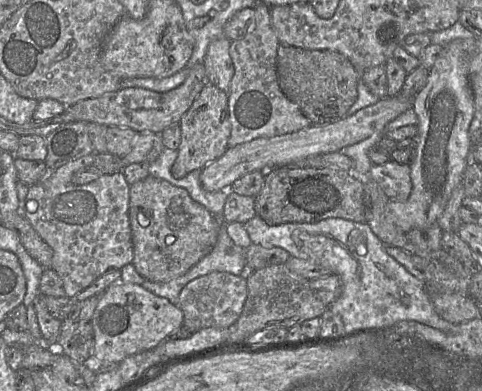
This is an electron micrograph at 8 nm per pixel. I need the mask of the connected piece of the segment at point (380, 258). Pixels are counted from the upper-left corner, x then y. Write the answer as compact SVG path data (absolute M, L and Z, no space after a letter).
M256 215L243 226L252 243L266 248L280 247L292 257L318 264L339 276L342 292L327 308L341 317L346 332L399 321L416 321L441 331L457 325L437 314L425 283L386 252L385 244L366 222L328 218L315 223L269 225Z

